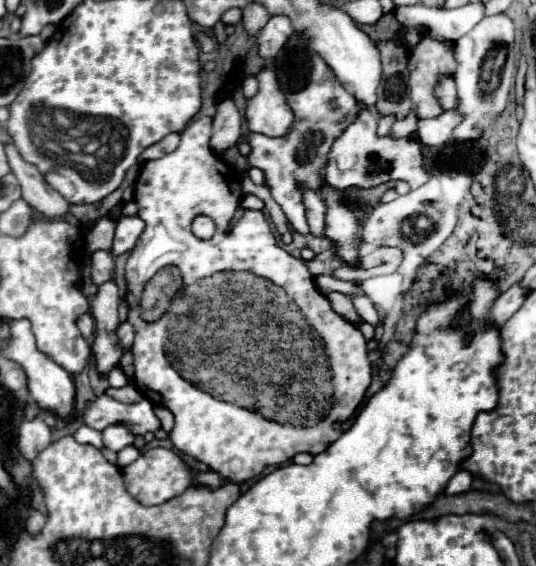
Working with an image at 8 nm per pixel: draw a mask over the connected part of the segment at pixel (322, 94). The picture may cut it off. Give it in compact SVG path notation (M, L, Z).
M308 51L306 59L310 61L312 79L308 81L306 89L288 93L286 101L292 107L294 123L284 137L266 137L260 133L248 133L246 141L250 145L248 163L250 167L258 167L266 175L266 187L270 189L276 203L286 213L290 225L298 233L308 233L308 223L304 215L304 191L300 191L301 185L308 189L316 190L316 181L324 181L324 167L328 165L328 155L332 149L332 143L336 141L336 135L356 119L358 101L354 95L350 95L342 83L332 75L332 69L316 55L314 51Z

